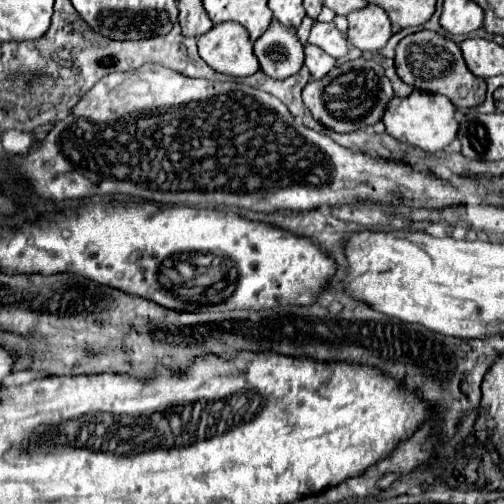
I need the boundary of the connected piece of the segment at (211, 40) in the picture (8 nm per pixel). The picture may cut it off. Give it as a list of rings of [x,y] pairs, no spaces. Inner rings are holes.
[[[236,22],[216,24],[198,38],[200,58],[220,74],[244,78],[260,70],[248,32]]]

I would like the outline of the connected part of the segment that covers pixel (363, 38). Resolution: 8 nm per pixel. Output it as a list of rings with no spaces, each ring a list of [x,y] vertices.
[[[368,4],[366,8],[348,14],[348,42],[356,48],[378,52],[386,46],[390,36],[390,18],[380,6]]]

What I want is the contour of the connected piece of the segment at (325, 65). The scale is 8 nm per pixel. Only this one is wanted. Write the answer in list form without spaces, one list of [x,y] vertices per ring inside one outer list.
[[[312,44],[304,46],[304,54],[306,54],[304,66],[310,70],[314,80],[320,80],[322,76],[326,76],[332,70],[332,66],[336,64],[336,60],[330,54],[326,54],[324,50],[320,50],[318,46],[312,46]]]

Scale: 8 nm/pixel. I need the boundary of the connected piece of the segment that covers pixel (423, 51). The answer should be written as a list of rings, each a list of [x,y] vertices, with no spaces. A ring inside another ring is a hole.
[[[420,30],[402,38],[400,44],[396,46],[394,60],[396,60],[396,74],[400,76],[400,80],[416,90],[444,94],[448,100],[452,100],[456,108],[474,108],[484,102],[486,82],[482,78],[472,76],[472,72],[468,72],[460,46],[440,36],[438,32]]]

